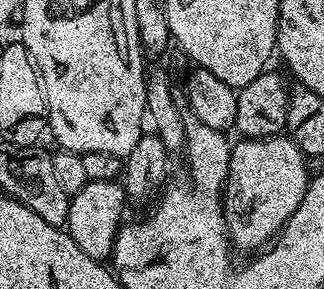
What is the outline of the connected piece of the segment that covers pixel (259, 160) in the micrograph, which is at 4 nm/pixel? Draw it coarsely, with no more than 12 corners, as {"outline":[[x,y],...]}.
{"outline":[[286,134],[240,138],[223,185],[227,238],[266,248],[307,192]]}

